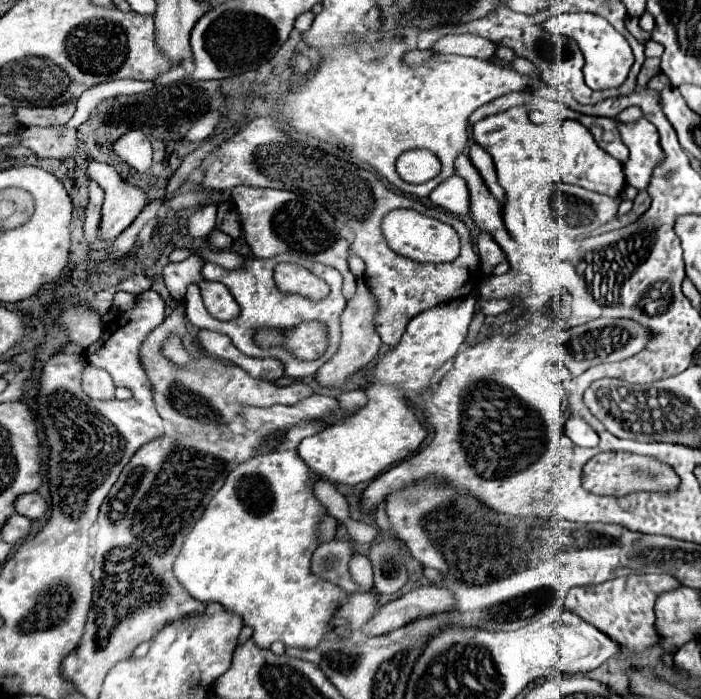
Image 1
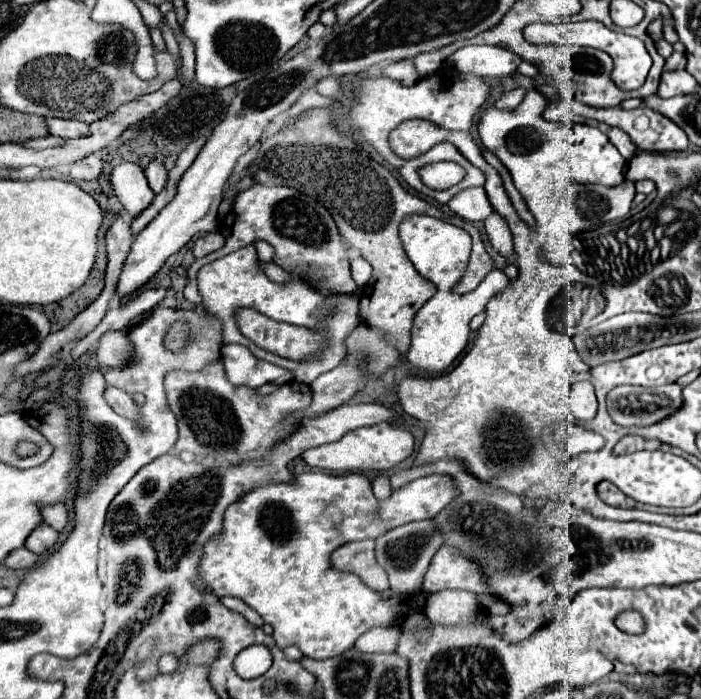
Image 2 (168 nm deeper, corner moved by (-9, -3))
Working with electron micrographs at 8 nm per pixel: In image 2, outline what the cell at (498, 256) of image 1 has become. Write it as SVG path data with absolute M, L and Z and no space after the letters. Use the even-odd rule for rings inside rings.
M494 212L492 216L486 218L484 226L486 226L486 234L488 234L492 246L502 256L512 256L514 254L514 250L512 250L512 232L510 232L506 220L498 212Z

